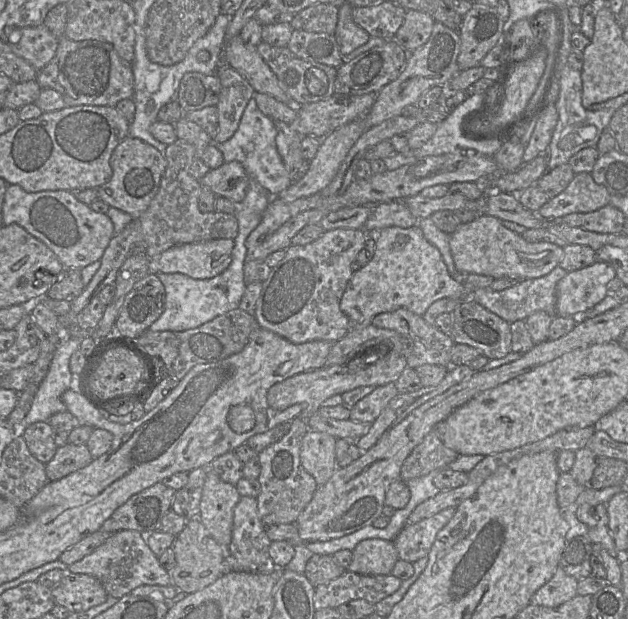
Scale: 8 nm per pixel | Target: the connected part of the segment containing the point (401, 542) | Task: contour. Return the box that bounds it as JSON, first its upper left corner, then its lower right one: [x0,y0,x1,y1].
[393,507,455,563]

